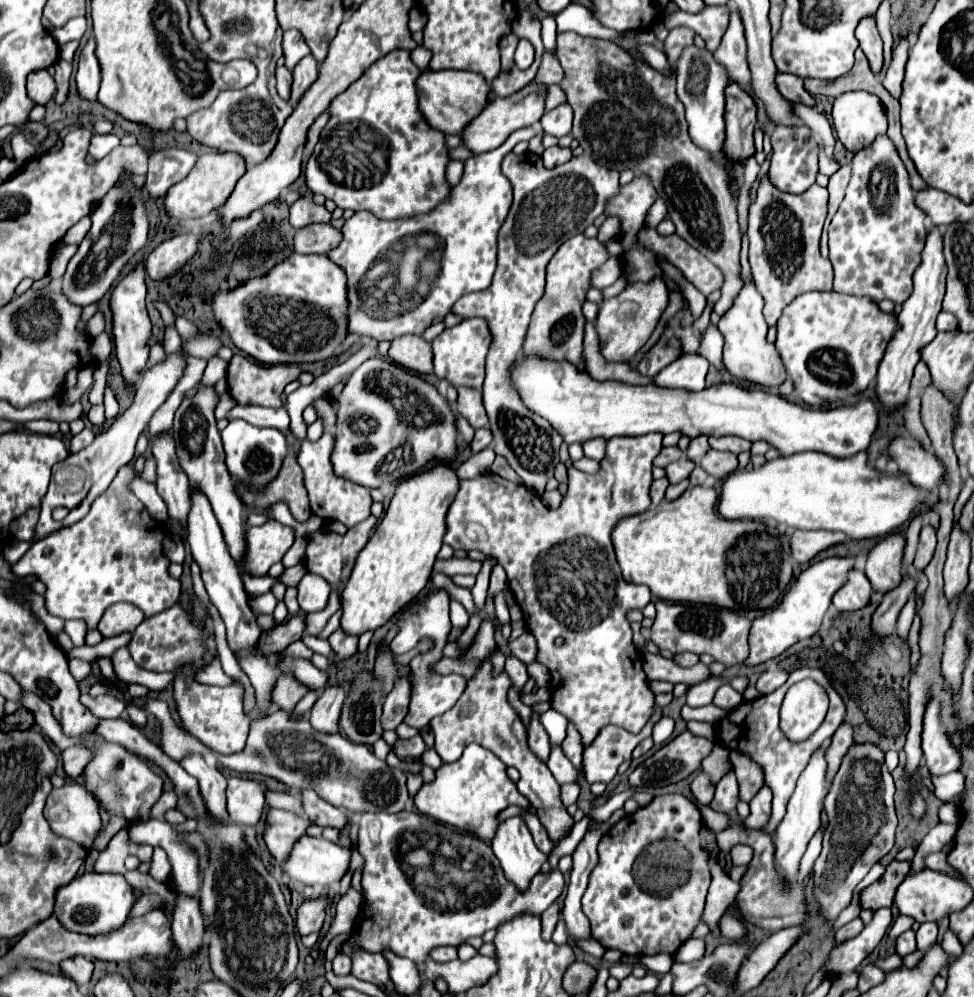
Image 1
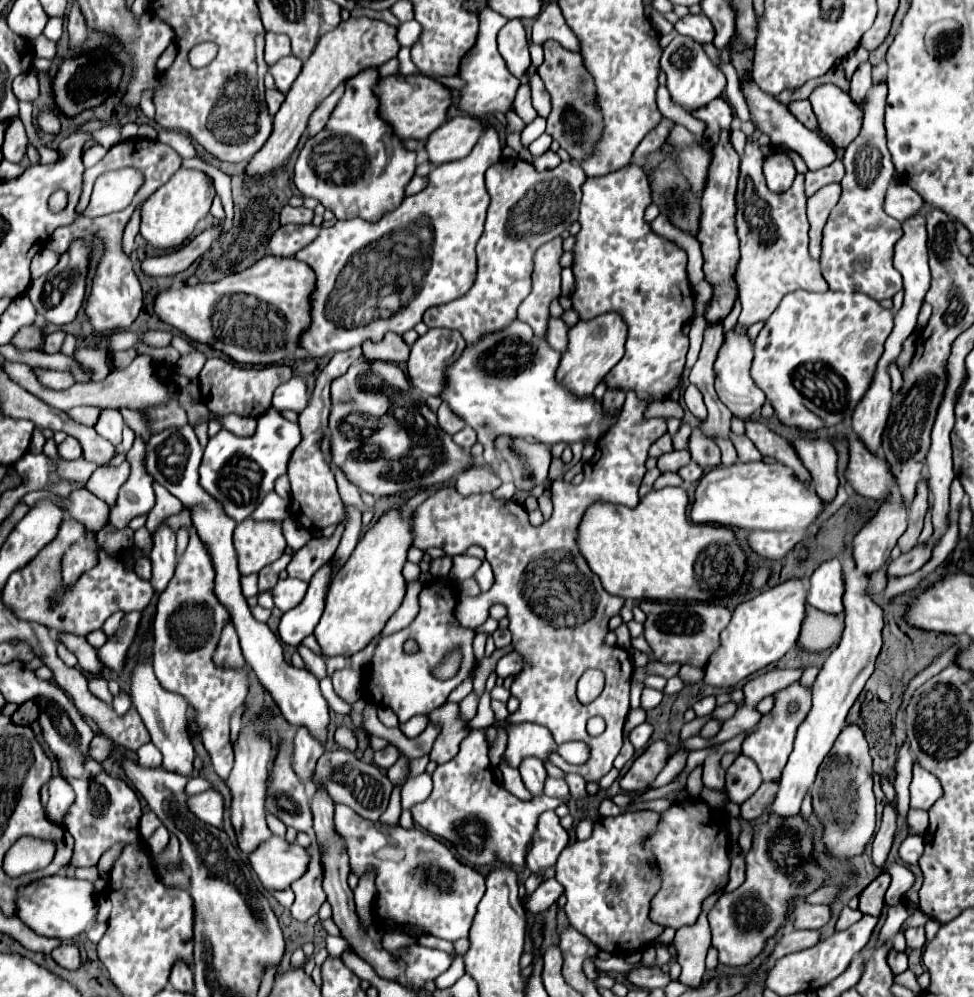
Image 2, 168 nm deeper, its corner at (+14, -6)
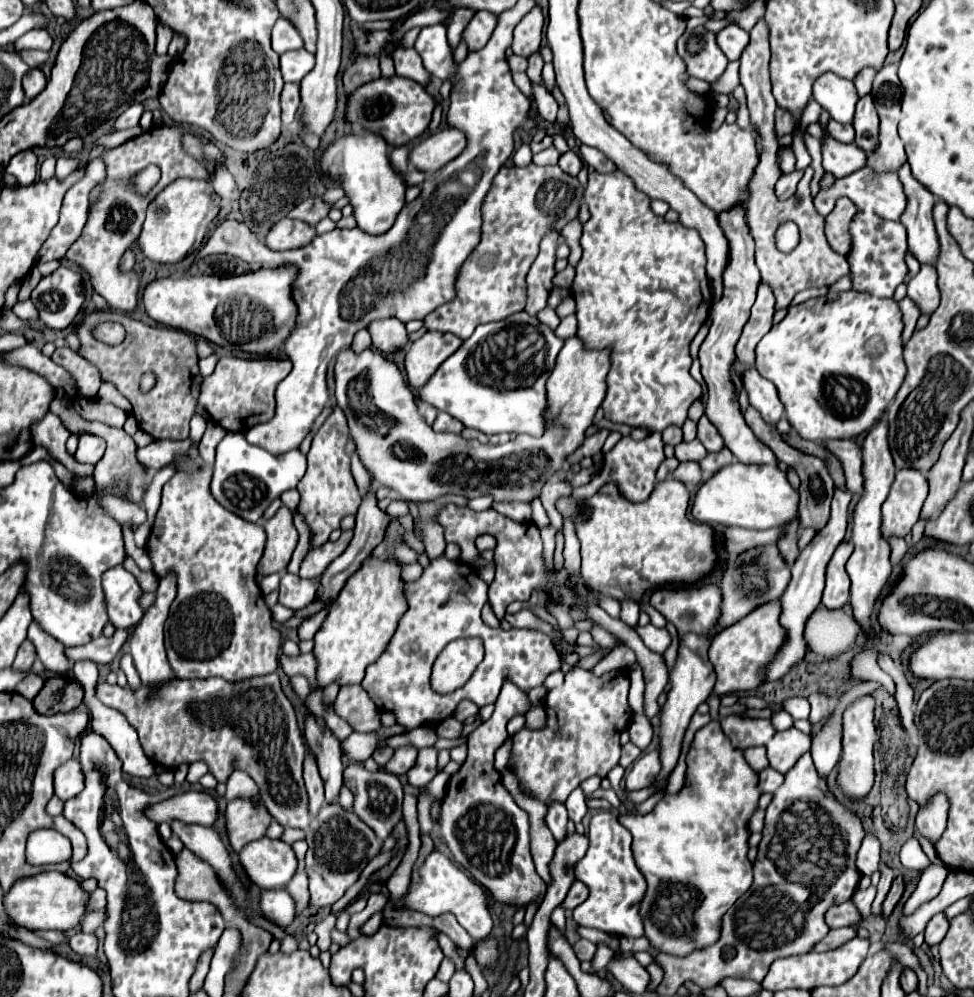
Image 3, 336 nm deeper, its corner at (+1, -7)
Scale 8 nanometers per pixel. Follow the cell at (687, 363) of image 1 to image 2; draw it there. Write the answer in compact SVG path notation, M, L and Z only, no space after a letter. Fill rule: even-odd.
M627 394L623 408L621 408L621 418L609 428L609 432L597 442L597 452L591 462L585 464L583 468L583 482L581 484L567 484L563 480L555 480L551 485L551 500L553 504L553 516L549 522L543 522L541 526L531 526L527 520L527 512L521 504L513 500L497 500L491 494L473 494L473 496L459 496L455 486L441 486L435 490L421 506L415 508L411 516L411 532L413 532L413 546L427 550L431 546L443 548L449 556L463 554L471 544L479 544L487 552L487 560L493 568L495 574L495 584L491 586L489 592L481 592L474 598L460 595L457 600L457 620L465 628L477 628L485 622L489 616L489 608L497 602L507 606L509 610L509 620L511 620L511 634L513 634L513 644L519 654L523 654L525 662L531 662L525 666L525 670L517 676L517 680L511 684L511 694L519 700L517 712L513 712L507 718L507 724L519 724L519 722L533 722L549 728L555 744L563 744L569 740L585 740L585 744L591 748L591 758L583 766L571 766L567 764L557 752L549 752L547 760L561 768L563 772L575 772L585 778L585 782L599 782L601 776L605 776L613 768L613 760L617 758L621 744L623 744L623 724L625 716L629 712L629 680L633 672L633 664L629 654L623 648L617 646L607 646L605 644L605 634L609 632L607 622L611 616L619 614L621 606L625 604L623 598L605 594L599 578L589 570L585 558L577 554L575 546L575 532L577 532L577 522L581 522L581 514L585 512L587 506L593 502L609 502L609 504L623 504L623 506L637 506L639 502L639 484L645 474L645 460L649 446L667 432L665 420L663 418L651 418L645 420L643 414L647 410L647 402L637 402L635 394ZM597 668L605 674L605 688L603 692L589 704L581 704L575 694L575 686L579 676L589 670ZM593 716L601 716L607 724L605 732L601 736L589 736L585 726L587 720Z

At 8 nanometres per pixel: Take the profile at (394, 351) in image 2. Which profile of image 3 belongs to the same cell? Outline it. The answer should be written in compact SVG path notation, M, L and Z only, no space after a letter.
M392 317L370 323L368 331L372 335L374 347L382 353L396 353L398 349L404 349L410 343L404 323L398 323L398 319Z

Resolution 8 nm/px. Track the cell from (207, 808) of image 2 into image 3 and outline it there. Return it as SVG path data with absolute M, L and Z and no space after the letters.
M188 791L166 801L158 801L148 809L148 817L156 823L182 819L184 823L210 827L218 819L218 801L206 791Z

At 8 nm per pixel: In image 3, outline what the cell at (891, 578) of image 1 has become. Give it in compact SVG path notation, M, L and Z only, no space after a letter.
M914 469L896 471L890 495L882 505L882 537L906 537L918 521L922 503L928 495L926 477Z

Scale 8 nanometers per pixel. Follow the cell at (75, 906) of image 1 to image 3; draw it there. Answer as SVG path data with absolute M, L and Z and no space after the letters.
M48 871L48 873L40 873L28 879L20 879L18 883L14 883L14 887L4 895L4 907L10 915L10 919L20 925L26 927L30 931L62 931L68 933L76 927L80 927L80 923L86 917L86 901L88 901L88 891L82 889L78 879L72 879L64 873L56 873L56 871Z

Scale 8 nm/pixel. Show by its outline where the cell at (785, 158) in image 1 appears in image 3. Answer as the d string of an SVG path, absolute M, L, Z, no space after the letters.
M794 171L794 173L788 173L788 175L782 175L776 183L776 195L778 199L788 199L796 193L796 185L798 181L802 179L804 171Z

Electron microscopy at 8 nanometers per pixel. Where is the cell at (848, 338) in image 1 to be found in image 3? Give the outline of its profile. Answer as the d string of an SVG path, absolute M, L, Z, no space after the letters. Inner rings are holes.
M828 291L826 295L808 299L788 307L788 315L774 325L756 347L756 369L778 389L786 419L802 439L826 441L840 437L856 437L868 431L878 417L884 415L890 399L898 393L906 365L902 361L902 313L894 299L874 297L860 291ZM884 339L884 353L870 355L866 341Z

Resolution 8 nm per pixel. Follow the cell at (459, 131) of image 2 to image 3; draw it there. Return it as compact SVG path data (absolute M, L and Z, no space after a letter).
M444 129L430 135L420 145L412 147L410 163L424 173L442 169L450 159L456 159L466 147L466 137L458 129Z

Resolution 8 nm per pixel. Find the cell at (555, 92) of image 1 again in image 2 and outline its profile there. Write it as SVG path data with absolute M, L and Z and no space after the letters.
M521 84L521 86L517 88L517 96L515 96L513 108L515 108L515 114L517 114L525 124L529 124L529 122L535 120L537 112L535 112L535 108L531 106L531 90L529 90L527 84Z

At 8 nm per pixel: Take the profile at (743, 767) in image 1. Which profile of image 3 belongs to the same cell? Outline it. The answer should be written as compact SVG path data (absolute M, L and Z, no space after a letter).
M772 767L762 769L758 773L758 777L760 777L760 783L758 785L760 785L760 791L762 793L774 793L782 785L782 781L784 781L784 775L778 773L778 771L774 771Z

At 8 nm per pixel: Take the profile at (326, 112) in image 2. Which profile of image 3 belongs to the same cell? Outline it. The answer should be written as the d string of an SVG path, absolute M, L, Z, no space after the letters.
M358 57L344 71L344 91L350 95L350 93L354 93L354 89L358 89L378 77L380 77L378 59L376 57Z

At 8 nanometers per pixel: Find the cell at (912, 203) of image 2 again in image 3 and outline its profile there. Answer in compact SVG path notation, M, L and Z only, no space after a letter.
M862 167L854 171L848 177L836 179L830 189L820 189L818 195L814 197L814 205L820 215L828 215L834 209L834 203L838 197L848 197L856 203L858 209L870 209L882 219L894 219L898 221L902 217L902 211L906 209L906 193L902 191L902 183L896 173L874 173L870 167Z

